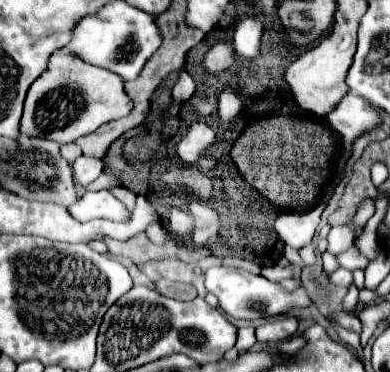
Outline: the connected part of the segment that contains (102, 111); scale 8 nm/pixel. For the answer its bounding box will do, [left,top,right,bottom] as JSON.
[21,47,131,143]

